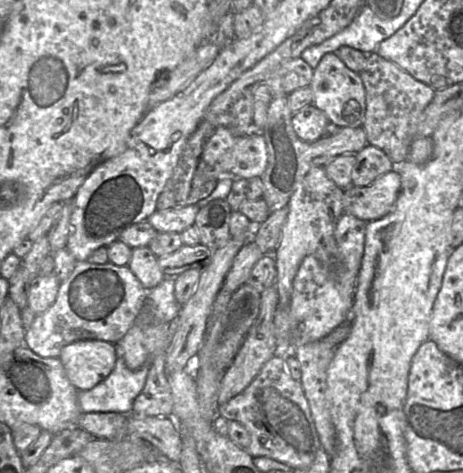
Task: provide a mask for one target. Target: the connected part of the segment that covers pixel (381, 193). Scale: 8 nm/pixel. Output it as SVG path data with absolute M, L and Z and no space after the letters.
M397 171L387 172L368 186L345 189L343 210L365 222L380 219L390 213L401 189L401 177Z

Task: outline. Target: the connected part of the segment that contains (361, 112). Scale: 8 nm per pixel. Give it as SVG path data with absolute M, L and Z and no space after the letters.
M331 52L325 54L314 69L311 84L313 104L323 111L329 121L339 127L361 127L365 119L366 97L363 82L358 73L349 69Z

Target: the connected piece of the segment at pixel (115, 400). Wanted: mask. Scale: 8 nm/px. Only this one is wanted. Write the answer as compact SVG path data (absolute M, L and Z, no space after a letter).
M118 356L112 372L103 381L89 390L78 391L80 410L132 414L134 400L143 390L147 374L148 365L131 370Z

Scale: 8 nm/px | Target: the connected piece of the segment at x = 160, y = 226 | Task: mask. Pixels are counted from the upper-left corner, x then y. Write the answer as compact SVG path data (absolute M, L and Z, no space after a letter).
M196 204L171 208L167 210L156 210L147 221L157 232L178 232L193 226L196 215L199 211Z

